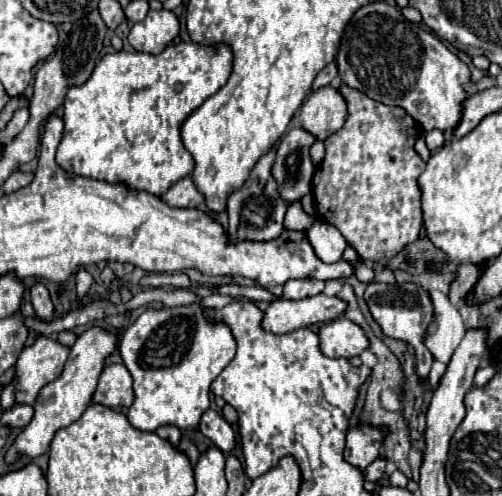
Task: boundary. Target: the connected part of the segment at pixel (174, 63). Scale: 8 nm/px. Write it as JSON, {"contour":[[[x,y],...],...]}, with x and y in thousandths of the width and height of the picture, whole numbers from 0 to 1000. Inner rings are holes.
{"contour":[[[363,83],[355,91],[335,91],[319,111],[271,103],[207,111],[179,159],[163,175],[135,183],[127,204],[127,276],[112,308],[116,333],[143,353],[219,369],[247,365],[267,381],[327,393],[355,361],[378,353],[386,341],[386,321],[363,288],[363,248],[454,163],[454,139],[462,139],[462,131],[466,107],[450,87],[398,91]]]}

